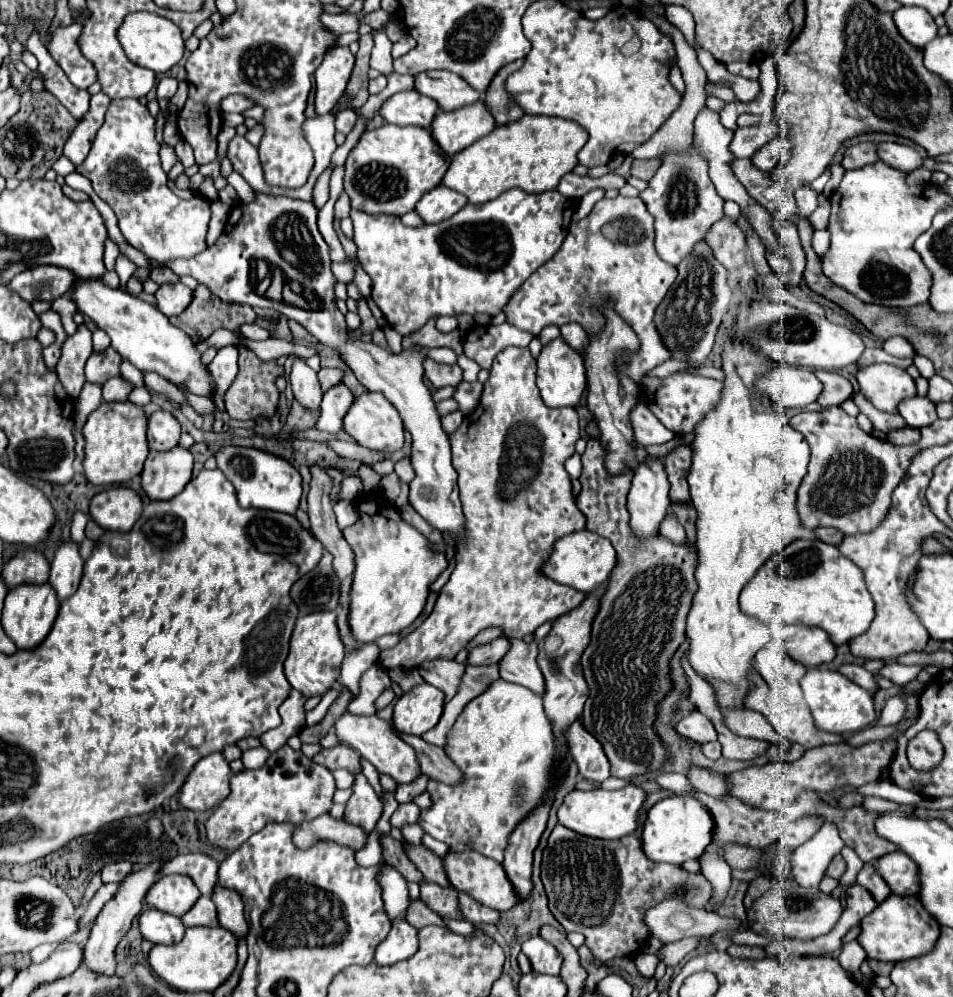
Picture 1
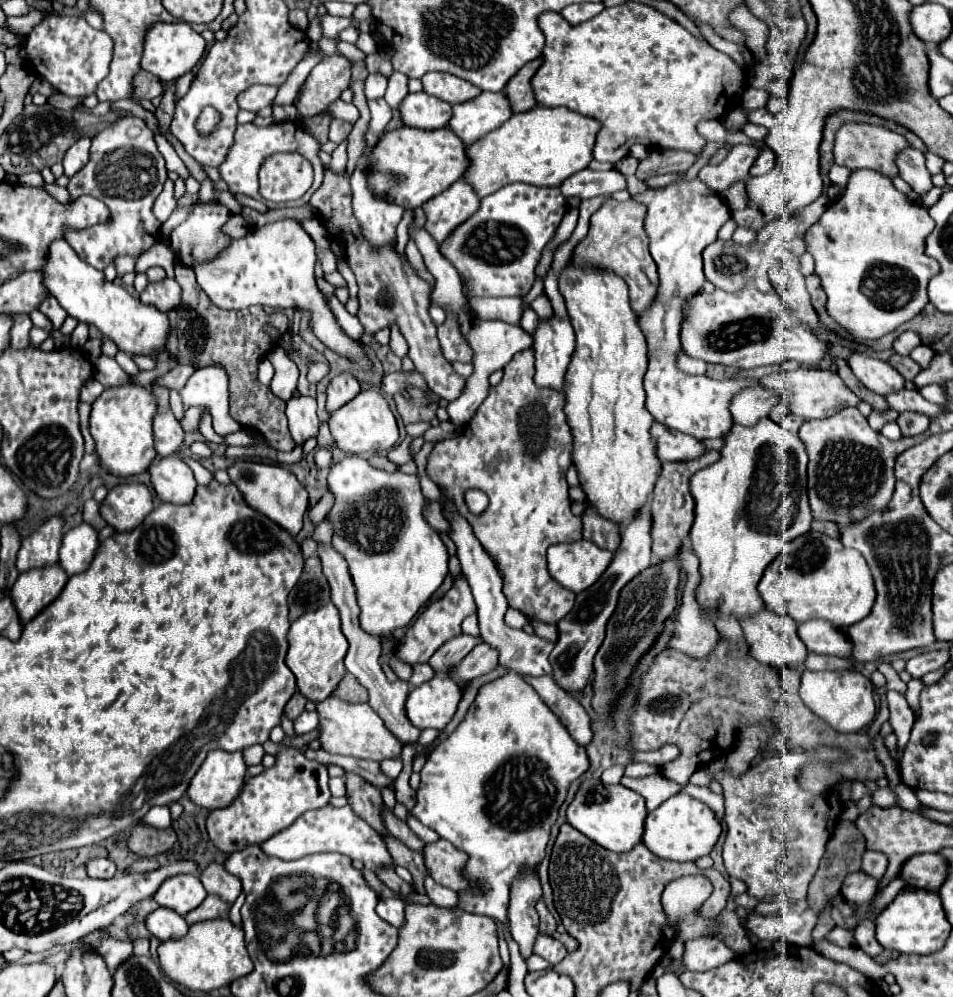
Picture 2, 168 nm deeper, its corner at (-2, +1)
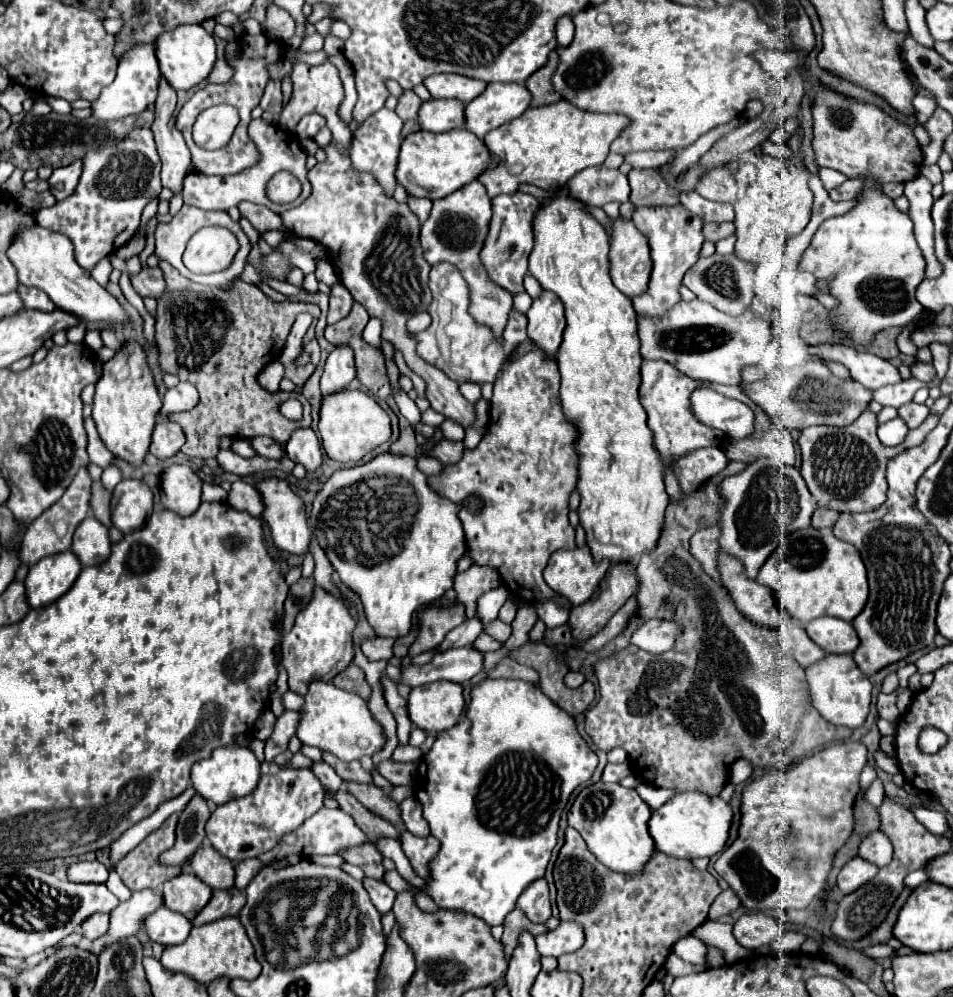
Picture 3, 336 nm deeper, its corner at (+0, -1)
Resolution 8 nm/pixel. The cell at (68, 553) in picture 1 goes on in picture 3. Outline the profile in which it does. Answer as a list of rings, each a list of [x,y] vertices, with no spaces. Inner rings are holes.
[[[86,516],[74,532],[72,552],[78,556],[82,566],[102,564],[110,556],[108,528],[102,526],[94,516]]]

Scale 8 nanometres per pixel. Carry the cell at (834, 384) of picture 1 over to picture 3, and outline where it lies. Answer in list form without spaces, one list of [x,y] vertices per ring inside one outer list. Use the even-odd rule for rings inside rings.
[[[814,360],[804,366],[790,368],[786,372],[768,374],[764,380],[754,384],[742,384],[744,392],[752,402],[762,406],[762,410],[772,418],[774,424],[786,430],[804,430],[814,424],[846,426],[852,424],[872,400],[872,392],[858,382],[844,382],[830,374],[824,362]]]

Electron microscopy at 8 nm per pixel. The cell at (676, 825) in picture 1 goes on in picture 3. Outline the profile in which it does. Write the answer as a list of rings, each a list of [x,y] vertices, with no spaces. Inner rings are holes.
[[[682,792],[676,794],[658,810],[654,810],[648,826],[654,836],[658,852],[674,858],[694,860],[694,858],[714,856],[724,848],[728,840],[730,820],[732,820],[732,810],[728,802],[724,802],[720,796],[712,798],[702,792]]]

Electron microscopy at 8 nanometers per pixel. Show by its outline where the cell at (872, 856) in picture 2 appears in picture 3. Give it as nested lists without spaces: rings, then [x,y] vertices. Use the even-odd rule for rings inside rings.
[[[880,830],[868,834],[860,844],[860,858],[868,860],[870,864],[876,864],[878,868],[888,866],[890,860],[892,860],[890,840]]]

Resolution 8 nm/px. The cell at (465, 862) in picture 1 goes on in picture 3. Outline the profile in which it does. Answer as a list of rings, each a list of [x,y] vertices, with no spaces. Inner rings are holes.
[[[402,832],[402,850],[404,854],[410,858],[410,864],[412,868],[416,870],[416,874],[424,880],[428,880],[428,864],[436,858],[436,852],[440,852],[440,842],[432,836],[426,836],[426,838],[418,838],[410,832]]]

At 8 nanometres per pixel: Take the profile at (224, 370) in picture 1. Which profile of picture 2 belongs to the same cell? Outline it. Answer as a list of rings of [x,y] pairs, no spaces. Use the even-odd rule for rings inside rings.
[[[220,366],[196,370],[178,394],[184,406],[210,408],[214,430],[218,436],[224,438],[240,430],[240,424],[236,424],[228,412],[228,374]]]

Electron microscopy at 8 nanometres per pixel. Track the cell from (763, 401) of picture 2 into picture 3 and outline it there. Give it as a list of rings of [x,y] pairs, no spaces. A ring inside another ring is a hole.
[[[698,388],[692,394],[692,412],[710,428],[726,428],[730,438],[748,438],[754,434],[754,412],[740,400],[716,394],[708,388]]]

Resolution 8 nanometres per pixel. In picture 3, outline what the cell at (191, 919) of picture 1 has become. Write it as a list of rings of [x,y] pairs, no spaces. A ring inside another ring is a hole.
[[[236,888],[230,890],[214,890],[210,902],[196,914],[196,918],[192,920],[194,926],[202,926],[226,916],[238,916],[240,908],[244,906],[246,896],[242,892],[238,892]]]

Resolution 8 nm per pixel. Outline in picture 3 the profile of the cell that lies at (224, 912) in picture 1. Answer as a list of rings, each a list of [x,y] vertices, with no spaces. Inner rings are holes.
[[[206,846],[190,858],[192,872],[208,884],[212,890],[228,890],[234,886],[234,866],[230,860],[224,860],[212,846]]]

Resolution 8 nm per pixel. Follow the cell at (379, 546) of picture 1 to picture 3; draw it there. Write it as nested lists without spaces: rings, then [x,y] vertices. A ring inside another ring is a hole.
[[[388,452],[378,454],[366,464],[336,470],[318,492],[310,514],[314,536],[328,554],[342,584],[360,596],[366,620],[378,636],[406,636],[412,628],[416,608],[426,606],[452,588],[456,562],[466,550],[464,530],[456,516],[458,508],[458,504],[440,498],[428,488],[426,476],[416,468],[416,460],[408,456],[392,456]]]

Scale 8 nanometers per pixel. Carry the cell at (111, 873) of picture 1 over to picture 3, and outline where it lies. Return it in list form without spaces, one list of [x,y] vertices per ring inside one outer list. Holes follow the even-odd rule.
[[[82,860],[68,868],[68,880],[72,882],[92,882],[102,884],[108,880],[108,868],[98,860]]]

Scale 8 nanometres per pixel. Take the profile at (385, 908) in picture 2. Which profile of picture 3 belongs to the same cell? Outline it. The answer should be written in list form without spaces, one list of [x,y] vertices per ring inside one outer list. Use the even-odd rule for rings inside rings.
[[[364,878],[364,888],[366,888],[366,892],[370,894],[372,904],[376,906],[376,910],[378,910],[382,916],[392,910],[394,900],[396,900],[396,892],[394,892],[386,882],[372,880],[372,878]]]

